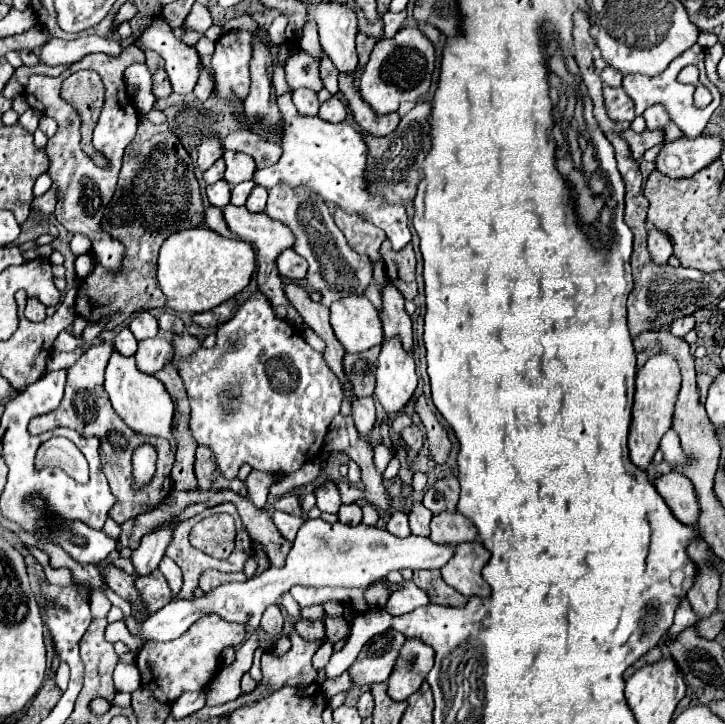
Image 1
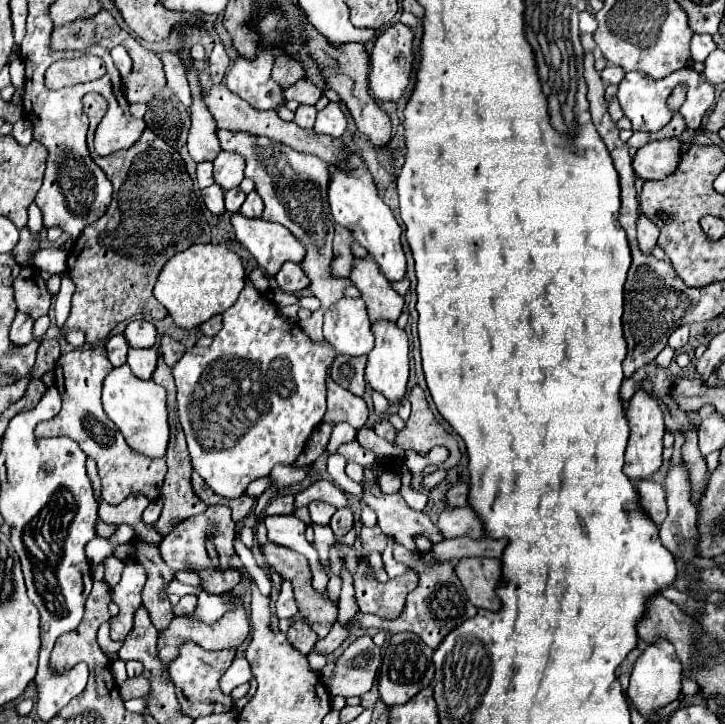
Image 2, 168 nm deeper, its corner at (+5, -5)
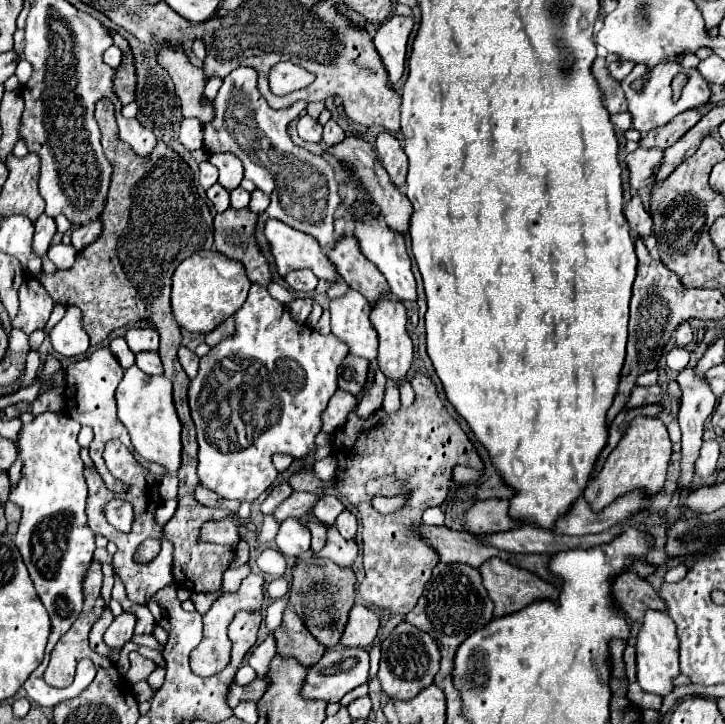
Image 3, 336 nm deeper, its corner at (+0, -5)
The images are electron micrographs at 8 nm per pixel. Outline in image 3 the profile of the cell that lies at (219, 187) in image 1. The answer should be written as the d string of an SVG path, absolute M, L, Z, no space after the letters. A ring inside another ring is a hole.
M216 183L216 185L212 185L208 189L208 199L214 203L218 213L222 213L222 211L226 211L230 207L230 193L220 183Z

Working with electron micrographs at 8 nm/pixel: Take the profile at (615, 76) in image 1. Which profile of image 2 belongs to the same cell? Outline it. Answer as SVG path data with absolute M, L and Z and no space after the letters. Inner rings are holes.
M607 63L607 67L601 71L601 79L603 79L605 85L607 85L607 83L619 85L619 81L621 81L623 77L625 77L625 71L619 69L619 67L615 67L615 65L611 65L611 63Z

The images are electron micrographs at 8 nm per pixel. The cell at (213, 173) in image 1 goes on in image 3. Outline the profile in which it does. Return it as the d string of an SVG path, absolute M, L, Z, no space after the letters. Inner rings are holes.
M203 161L199 164L199 170L199 183L204 189L210 189L218 181L218 169L209 161Z

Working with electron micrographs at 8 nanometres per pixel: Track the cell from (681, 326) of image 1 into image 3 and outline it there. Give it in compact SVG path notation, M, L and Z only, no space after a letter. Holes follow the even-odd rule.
M682 323L682 325L676 329L674 337L676 337L676 345L678 345L678 347L686 347L686 345L692 341L692 329L690 329L690 325L688 325L688 323Z

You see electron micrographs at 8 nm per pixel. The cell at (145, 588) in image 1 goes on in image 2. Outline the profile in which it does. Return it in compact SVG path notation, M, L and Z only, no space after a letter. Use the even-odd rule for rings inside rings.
M173 579L173 581L169 583L167 593L175 593L175 595L179 595L179 597L183 597L183 595L199 595L199 593L195 593L195 589L191 589L191 585L183 585L183 583L177 581L177 579Z

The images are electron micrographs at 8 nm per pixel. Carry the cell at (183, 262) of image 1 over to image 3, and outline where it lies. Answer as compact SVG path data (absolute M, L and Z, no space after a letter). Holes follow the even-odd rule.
M214 250L197 251L186 257L172 275L172 313L180 327L190 333L210 333L226 317L234 315L246 301L250 281L244 271L234 277L222 277L216 267L221 267L224 255Z

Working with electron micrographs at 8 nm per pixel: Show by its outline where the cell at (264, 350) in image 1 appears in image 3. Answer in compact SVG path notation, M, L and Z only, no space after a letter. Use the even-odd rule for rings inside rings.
M252 283L250 287L250 293L248 293L248 299L246 303L234 313L234 319L236 319L236 331L232 337L224 339L222 343L218 343L216 347L210 349L208 355L200 357L200 367L198 367L198 375L190 381L190 387L188 387L188 403L190 403L190 413L192 413L192 419L194 419L194 425L196 425L196 437L198 437L198 479L204 487L212 489L214 493L218 493L220 497L224 499L238 499L238 501L254 501L258 499L272 483L274 479L278 477L278 471L274 469L272 465L272 455L274 453L282 453L282 455L292 455L294 459L300 459L304 457L312 447L314 447L314 439L316 435L320 433L322 429L322 413L330 401L330 397L334 395L334 391L338 389L336 387L336 375L338 375L338 367L340 363L344 361L344 357L348 355L348 347L336 339L332 333L330 335L322 335L318 333L316 329L310 329L302 323L296 323L288 309L276 301L274 297L270 297L270 293L266 291L264 285L258 285L258 283Z

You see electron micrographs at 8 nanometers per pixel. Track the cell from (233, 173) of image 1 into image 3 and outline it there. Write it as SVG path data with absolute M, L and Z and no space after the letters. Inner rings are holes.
M212 153L212 155L208 157L208 161L218 167L218 171L220 171L218 183L220 183L224 189L232 191L232 189L236 189L236 187L240 185L240 181L244 179L242 161L238 161L232 153Z

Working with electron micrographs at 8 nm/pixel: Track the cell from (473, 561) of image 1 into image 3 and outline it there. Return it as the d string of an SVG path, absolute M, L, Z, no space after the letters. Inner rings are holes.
M490 557L488 561L482 563L482 567L478 569L480 575L482 575L482 585L486 587L488 591L488 597L492 599L494 603L494 617L504 617L504 615L510 615L510 613L516 613L520 609L524 609L526 605L530 605L532 601L536 599L554 599L558 595L556 587L550 585L548 581L540 579L538 575L526 571L526 569L520 569L520 567L514 567L498 557Z

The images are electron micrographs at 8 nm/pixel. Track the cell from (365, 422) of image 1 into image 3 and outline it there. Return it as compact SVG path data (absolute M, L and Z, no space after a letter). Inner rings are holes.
M338 389L338 391L332 395L326 411L322 413L322 421L324 421L322 431L334 433L336 429L340 429L340 427L344 425L346 417L348 417L348 413L350 413L356 405L358 405L358 399L356 399L352 393Z

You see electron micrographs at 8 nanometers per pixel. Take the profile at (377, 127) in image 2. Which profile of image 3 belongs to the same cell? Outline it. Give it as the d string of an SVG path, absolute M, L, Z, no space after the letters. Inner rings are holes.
M382 131L376 139L376 155L384 165L384 169L388 171L388 175L392 177L392 183L400 187L406 181L408 169L408 159L404 149L400 147L400 141L392 133Z

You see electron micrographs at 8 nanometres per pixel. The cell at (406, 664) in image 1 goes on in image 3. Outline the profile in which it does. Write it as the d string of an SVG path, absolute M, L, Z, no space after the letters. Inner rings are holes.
M400 623L382 641L382 659L380 659L380 671L378 671L382 691L398 701L412 699L422 689L432 685L434 675L438 671L438 663L440 663L440 651L438 651L436 641L428 633L416 629L408 623Z

